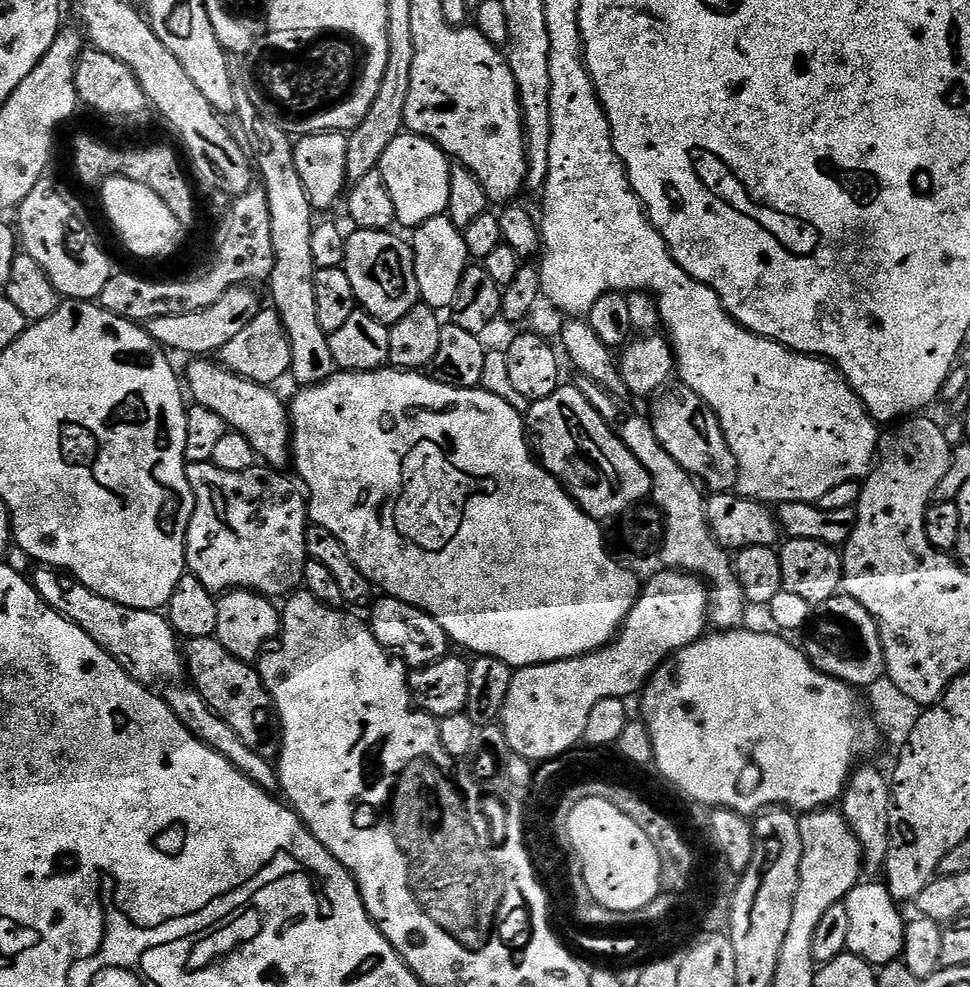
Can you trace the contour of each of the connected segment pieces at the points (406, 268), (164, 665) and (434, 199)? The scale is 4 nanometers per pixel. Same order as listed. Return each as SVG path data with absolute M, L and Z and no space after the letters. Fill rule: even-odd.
M365 228L353 231L346 239L346 258L342 265L346 278L354 285L357 305L363 311L369 312L374 318L378 318L386 325L393 325L406 318L414 305L421 303L418 290L418 278L414 274L414 254L411 243L400 236L395 236L395 231L375 232Z
M47 566L37 567L31 573L30 583L48 603L48 607L67 620L74 621L83 632L90 634L90 638L94 638L102 650L109 652L139 684L156 686L159 680L172 682L180 675L185 675L182 640L172 629L167 615L159 611L134 610L130 606L102 598L71 575L61 574L57 569Z
M407 130L401 132L394 142L390 142L386 154L382 154L379 171L386 190L390 190L390 200L394 202L396 224L415 230L430 218L445 215L450 202L450 170L452 164L434 142L425 136L415 136Z

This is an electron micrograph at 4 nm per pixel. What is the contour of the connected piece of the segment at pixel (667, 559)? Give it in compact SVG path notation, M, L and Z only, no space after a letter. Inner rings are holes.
M581 379L578 384L583 394L598 410L598 414L612 427L612 433L618 437L642 462L646 474L652 479L651 499L664 516L664 539L659 545L660 560L665 569L686 572L699 576L710 585L710 620L717 629L736 630L744 620L744 611L750 608L744 599L742 586L736 580L736 572L732 568L733 557L714 538L708 525L708 506L705 493L694 477L666 452L658 434L652 429L652 421L647 415L639 416L632 408L624 405L623 399L617 398L606 389L600 388L593 380Z

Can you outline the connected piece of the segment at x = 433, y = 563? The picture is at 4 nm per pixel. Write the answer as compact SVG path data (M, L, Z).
M385 366L374 372L340 370L329 380L305 387L290 400L290 419L295 475L302 484L304 479L311 523L334 533L346 546L354 566L358 566L377 589L385 588L383 591L387 595L431 614L442 630L446 630L453 645L461 644L476 656L498 658L515 670L584 656L587 652L603 648L615 637L618 624L612 621L612 611L616 608L616 596L625 596L628 602L635 601L638 595L636 576L630 569L623 568L618 561L608 557L604 549L604 536L600 533L601 525L576 505L568 491L534 455L525 417L514 410L510 402L498 398L498 394L490 394L483 386L455 388L416 370L397 370Z

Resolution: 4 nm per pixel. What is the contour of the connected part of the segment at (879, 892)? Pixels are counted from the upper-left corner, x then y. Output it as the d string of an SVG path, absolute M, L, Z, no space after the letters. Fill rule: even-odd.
M861 882L844 897L846 915L850 917L850 935L847 936L848 952L860 956L873 966L893 964L904 954L905 917L900 917L898 902L888 892L887 883Z

